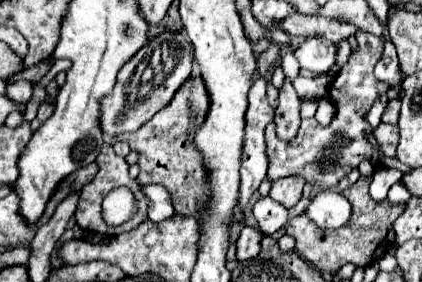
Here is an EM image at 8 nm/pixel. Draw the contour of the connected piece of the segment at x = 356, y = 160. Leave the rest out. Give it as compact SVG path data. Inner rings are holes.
M360 30L356 32L356 40L358 40L358 48L352 50L348 62L340 68L340 76L334 78L330 86L330 98L336 106L336 114L328 126L320 126L316 118L304 118L292 142L280 142L274 122L266 126L264 136L266 136L270 182L284 178L284 176L302 176L312 186L334 188L344 176L350 174L350 170L358 168L364 158L372 162L372 166L382 166L384 154L380 154L380 146L374 146L368 140L372 126L368 124L366 114L372 108L376 96L390 88L386 82L376 80L372 74L374 64L378 62L384 44L380 38L368 32L360 32Z

